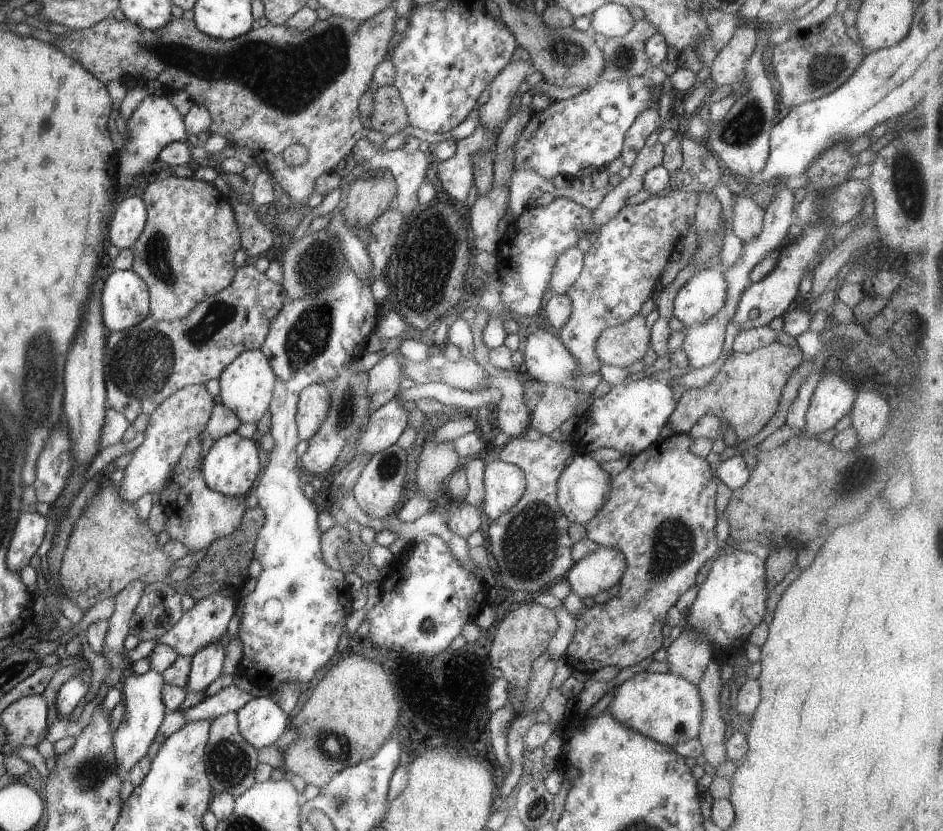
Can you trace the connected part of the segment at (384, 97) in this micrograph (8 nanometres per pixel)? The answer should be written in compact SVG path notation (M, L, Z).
M393 85L377 87L372 102L371 114L361 122L364 129L375 130L387 138L408 124L405 106Z

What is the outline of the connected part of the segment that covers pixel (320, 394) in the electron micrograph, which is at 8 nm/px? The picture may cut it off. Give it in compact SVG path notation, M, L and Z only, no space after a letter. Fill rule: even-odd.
M322 383L306 386L299 393L295 422L300 440L309 440L319 430L329 412L329 392Z

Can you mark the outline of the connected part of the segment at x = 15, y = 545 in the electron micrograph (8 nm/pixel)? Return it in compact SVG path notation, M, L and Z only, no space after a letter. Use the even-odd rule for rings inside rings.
M21 512L21 516L17 517L16 528L13 529L12 540L8 544L8 552L5 553L5 566L9 570L18 572L29 564L29 558L43 542L46 524L47 519L37 512Z

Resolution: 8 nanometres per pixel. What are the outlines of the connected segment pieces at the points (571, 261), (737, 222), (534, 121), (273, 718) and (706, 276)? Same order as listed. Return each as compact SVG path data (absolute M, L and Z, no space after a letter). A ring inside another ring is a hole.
M573 246L557 256L548 282L552 295L565 295L565 290L577 280L583 268L583 255L584 253L578 247Z
M747 194L737 198L734 195L732 200L731 230L742 243L747 244L761 232L764 210L761 210Z
M644 72L629 80L595 82L578 95L565 100L551 100L543 110L534 111L529 122L517 134L515 144L513 144L514 170L529 168L537 176L551 181L553 176L563 176L572 180L588 171L604 167L608 162L620 156L625 132L639 116L639 112L643 112L651 104L649 102L651 90L653 90L653 84L648 80L648 72Z
M253 697L236 712L241 736L256 749L269 746L283 734L288 714L269 697Z
M719 267L695 272L675 293L672 316L684 327L707 322L725 300L725 280Z

